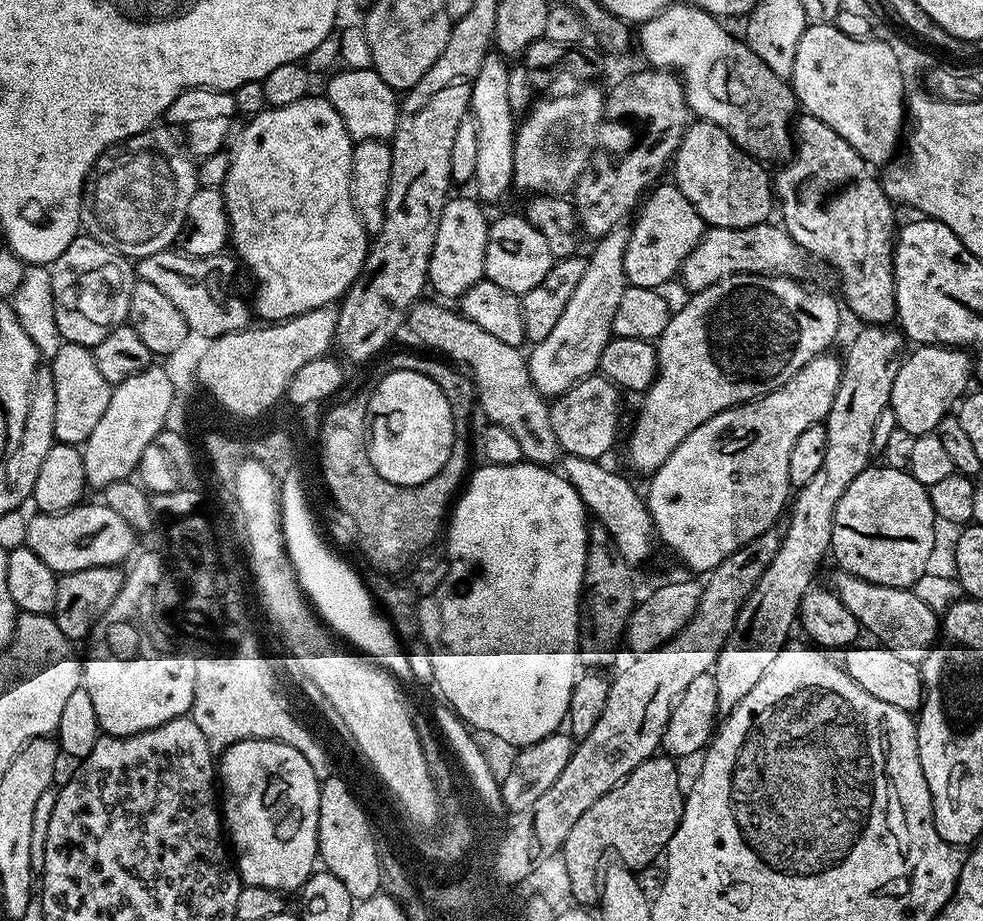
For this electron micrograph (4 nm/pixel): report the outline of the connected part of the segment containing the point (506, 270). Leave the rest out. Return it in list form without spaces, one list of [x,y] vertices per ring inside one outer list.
[[[523,215],[500,216],[489,223],[484,275],[487,279],[498,282],[502,290],[517,294],[534,290],[534,286],[546,278],[553,263],[554,258],[550,254],[550,246],[546,246],[546,238],[542,238],[542,234],[538,234],[538,230],[534,230],[534,226],[530,226]]]

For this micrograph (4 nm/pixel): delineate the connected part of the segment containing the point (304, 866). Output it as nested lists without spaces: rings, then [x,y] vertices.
[[[239,740],[219,757],[218,780],[222,785],[222,820],[227,835],[228,832],[232,835],[234,867],[241,881],[281,894],[303,888],[318,864],[318,806],[322,781],[313,761],[280,740]]]

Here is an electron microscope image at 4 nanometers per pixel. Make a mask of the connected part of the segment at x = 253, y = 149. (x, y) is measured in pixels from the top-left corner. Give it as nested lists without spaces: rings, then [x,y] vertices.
[[[307,94],[301,100],[292,102],[290,105],[278,106],[277,108],[265,107],[264,111],[251,117],[245,124],[248,125],[245,126],[244,133],[241,134],[240,141],[236,144],[236,152],[231,153],[232,161],[230,162],[230,170],[226,174],[222,195],[228,215],[231,251],[234,253],[235,259],[243,267],[245,264],[252,271],[253,278],[257,280],[256,304],[254,300],[255,315],[257,312],[262,318],[261,321],[264,322],[279,322],[298,314],[306,314],[315,308],[327,308],[335,305],[347,292],[348,287],[360,277],[370,247],[369,234],[362,226],[362,222],[354,210],[354,202],[350,194],[353,138],[346,130],[342,118],[338,118],[338,110],[334,110],[334,106],[323,95]]]

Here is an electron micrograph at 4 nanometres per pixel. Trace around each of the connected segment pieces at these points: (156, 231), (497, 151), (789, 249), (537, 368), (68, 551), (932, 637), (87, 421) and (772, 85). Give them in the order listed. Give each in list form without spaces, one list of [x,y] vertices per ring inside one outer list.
[[[153,126],[122,140],[105,150],[94,162],[84,183],[84,197],[80,203],[80,223],[83,231],[102,246],[110,246],[121,256],[139,258],[171,249],[177,243],[186,218],[186,206],[197,190],[196,164],[193,157],[176,141],[171,127]]]
[[[493,50],[482,62],[482,70],[478,70],[478,78],[474,78],[470,119],[478,126],[478,162],[474,169],[474,187],[477,192],[475,195],[481,201],[500,200],[507,194],[508,188],[513,187],[514,142],[518,120],[510,110],[509,67],[509,61]]]
[[[765,222],[755,224],[749,228],[713,228],[709,227],[704,233],[704,239],[686,258],[680,267],[679,279],[683,281],[688,291],[701,292],[718,282],[722,278],[730,278],[738,274],[762,274],[771,276],[783,274],[793,278],[802,276],[806,253],[790,238],[779,223]]]
[[[621,226],[610,230],[610,234],[599,237],[592,248],[592,256],[587,257],[588,265],[586,274],[578,278],[578,286],[574,286],[574,294],[570,294],[570,302],[566,310],[562,310],[562,318],[538,342],[532,349],[532,353],[527,353],[528,373],[532,379],[532,384],[545,398],[555,398],[561,396],[568,388],[572,388],[583,380],[584,377],[593,375],[600,367],[602,350],[606,350],[609,340],[612,339],[612,323],[614,322],[614,310],[618,310],[618,301],[622,299],[622,294],[628,289],[629,282],[624,273],[624,259],[626,258],[626,242],[630,242],[630,234],[627,227]]]
[[[103,502],[88,503],[75,504],[65,512],[41,512],[28,516],[26,547],[34,550],[34,554],[38,554],[52,572],[63,574],[94,566],[120,566],[125,563],[124,559],[127,561],[133,555],[137,533],[126,526],[110,506]]]
[[[843,570],[837,573],[834,585],[836,596],[846,606],[846,610],[854,614],[861,629],[876,639],[873,641],[894,650],[894,654],[899,654],[901,658],[906,658],[906,662],[919,664],[924,659],[924,654],[938,640],[938,614],[929,604],[922,602],[919,591],[878,586]]]
[[[61,343],[58,354],[51,357],[50,367],[54,382],[54,437],[61,444],[82,446],[90,438],[94,426],[98,426],[102,414],[106,414],[106,406],[110,406],[113,385],[108,384],[106,378],[102,378],[98,362],[94,362],[92,357],[92,349],[83,348],[80,344]]]
[[[669,3],[654,18],[639,25],[640,52],[651,67],[662,68],[679,76],[684,84],[688,111],[693,117],[708,120],[726,130],[732,141],[757,161],[779,161],[789,155],[794,144],[792,135],[798,105],[791,83],[776,74],[739,35],[731,36],[720,24],[723,23],[717,17],[711,16],[705,8],[697,8],[695,3]]]

